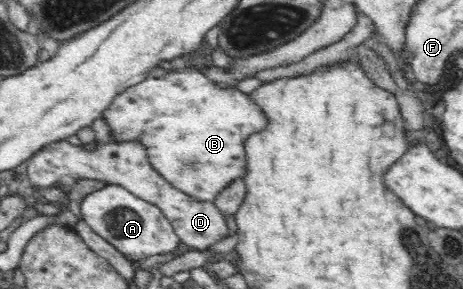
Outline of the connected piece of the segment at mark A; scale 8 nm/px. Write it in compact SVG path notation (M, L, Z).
M108 183L102 194L90 194L82 202L82 216L96 234L102 236L136 264L158 254L164 256L173 253L182 244L172 223L165 218L160 208L132 194L126 187L116 186L115 183Z

